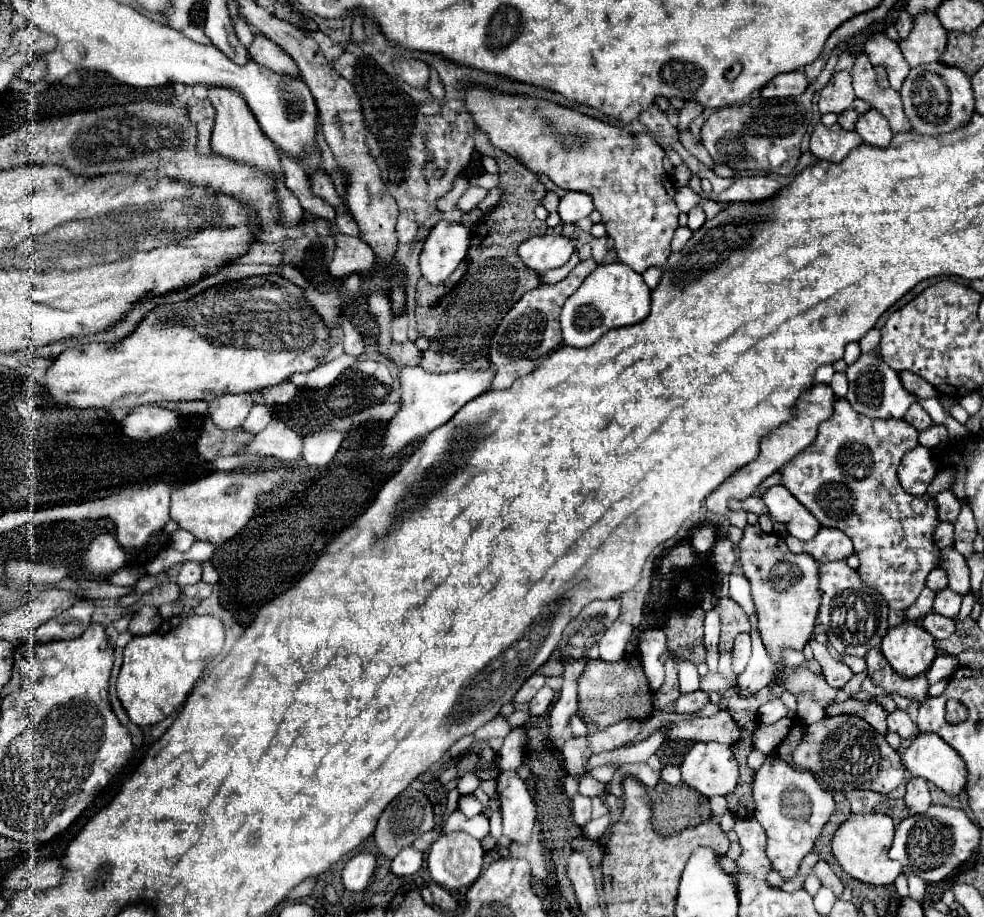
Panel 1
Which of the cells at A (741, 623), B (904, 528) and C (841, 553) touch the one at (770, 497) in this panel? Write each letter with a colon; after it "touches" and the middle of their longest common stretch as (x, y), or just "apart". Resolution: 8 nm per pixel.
A: apart
B: touches (802, 504)
C: touches (806, 540)

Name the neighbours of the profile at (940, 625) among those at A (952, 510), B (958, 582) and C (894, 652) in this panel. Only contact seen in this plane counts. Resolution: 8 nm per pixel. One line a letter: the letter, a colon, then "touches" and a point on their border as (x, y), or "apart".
A: apart
B: apart
C: touches (927, 631)

